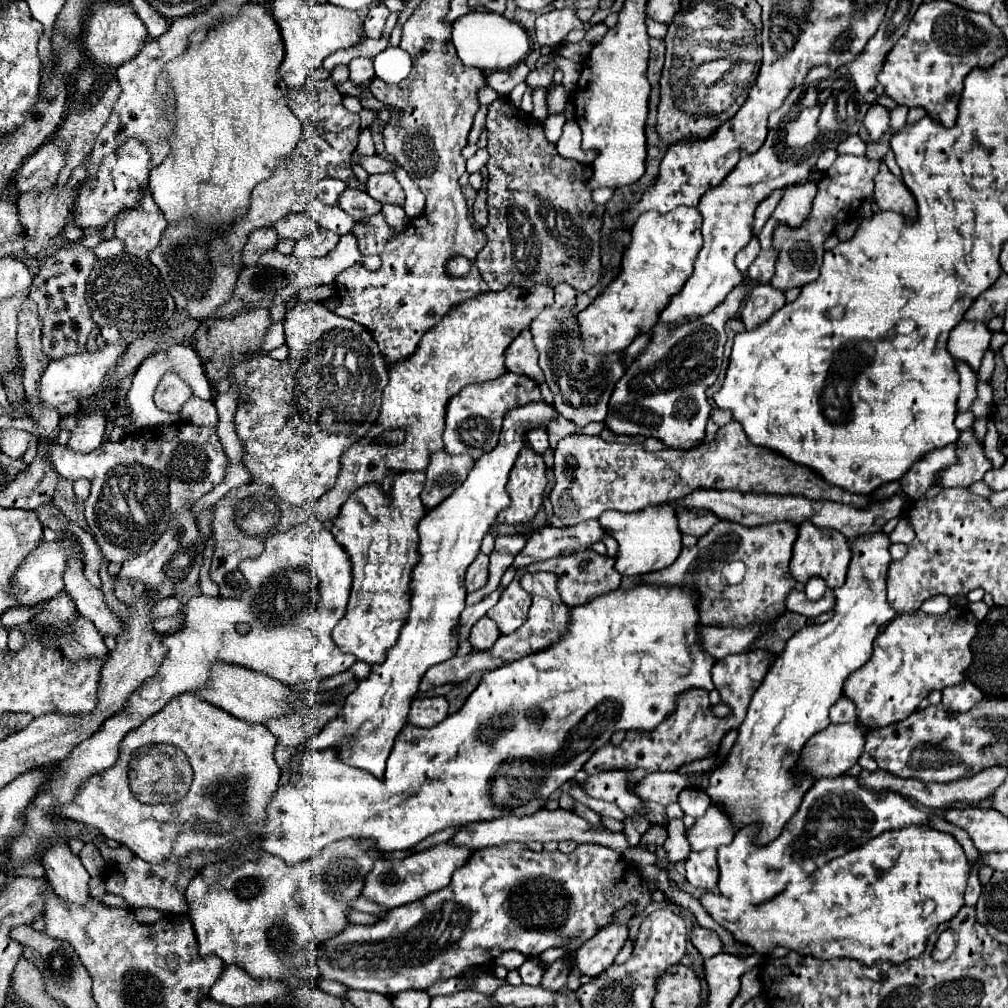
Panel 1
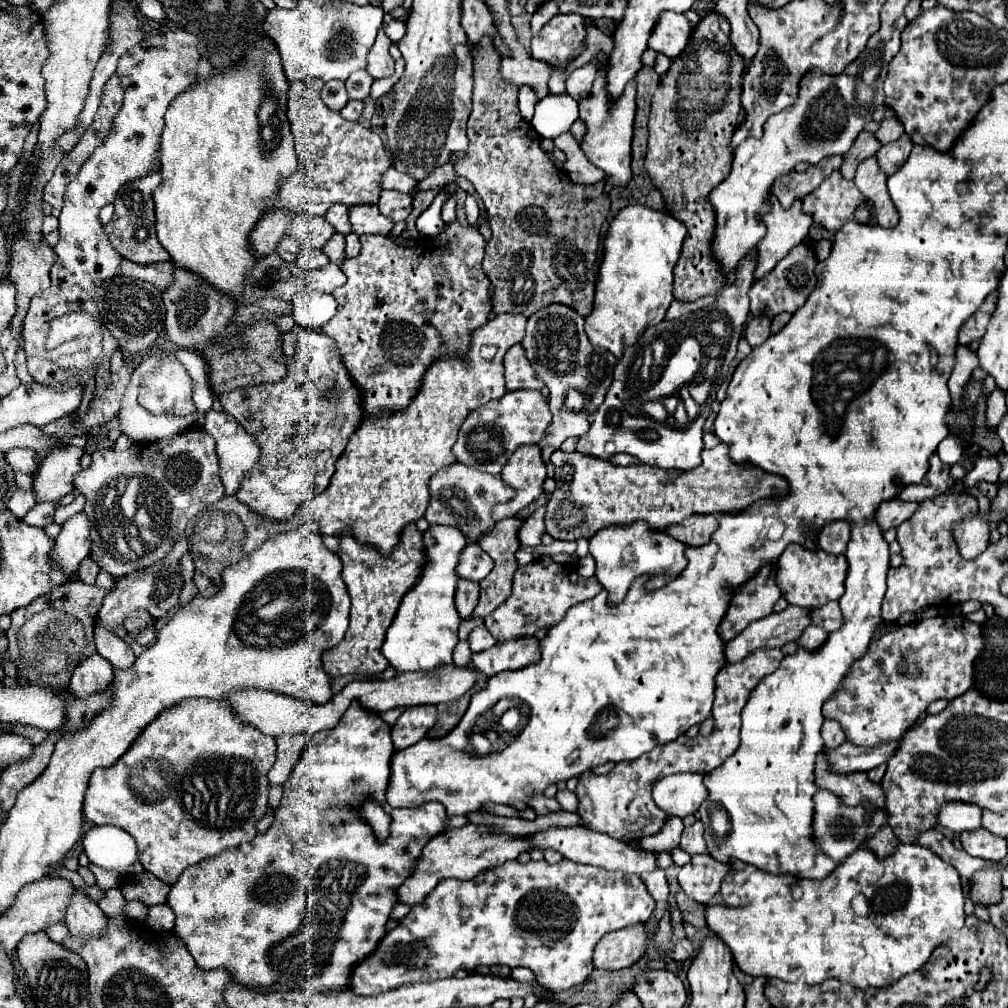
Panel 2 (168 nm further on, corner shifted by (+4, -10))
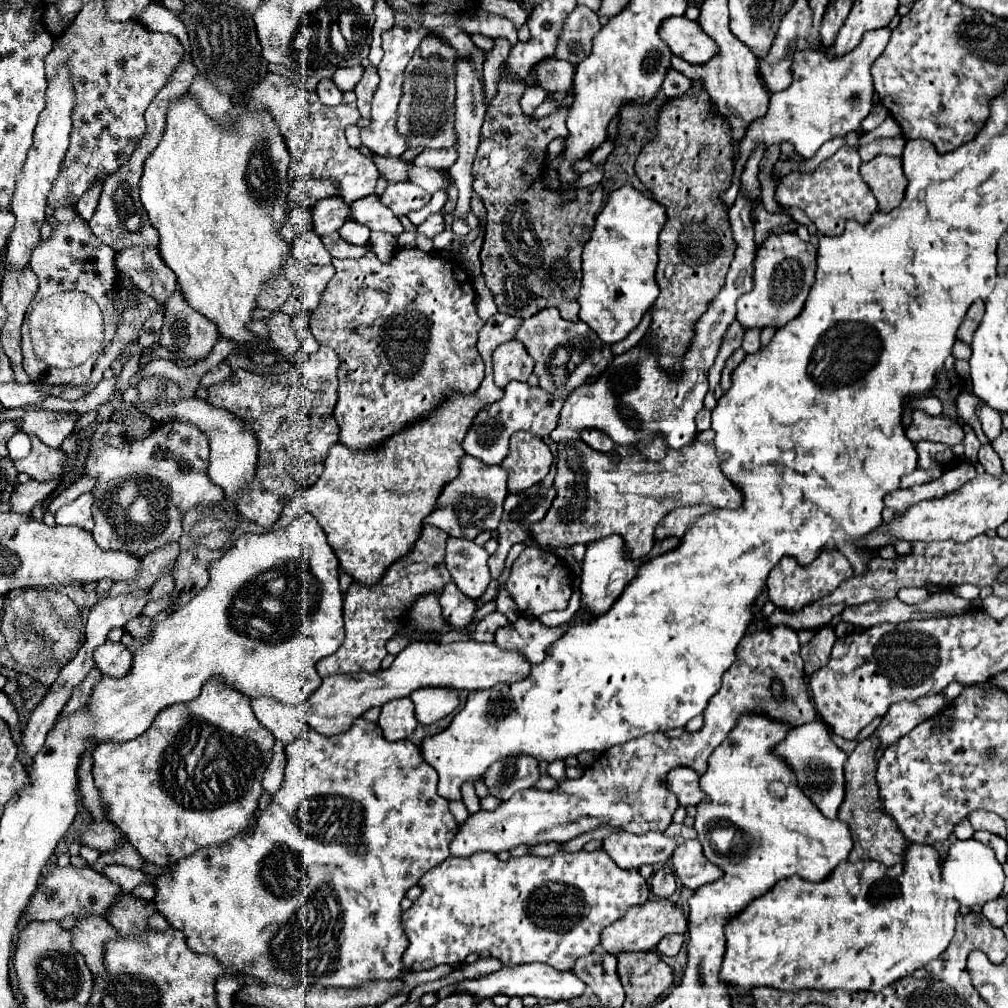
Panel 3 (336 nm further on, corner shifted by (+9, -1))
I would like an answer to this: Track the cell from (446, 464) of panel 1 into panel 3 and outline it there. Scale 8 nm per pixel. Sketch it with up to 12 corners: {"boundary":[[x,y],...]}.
{"boundary":[[463,455],[423,523],[475,539],[499,525],[507,473]]}

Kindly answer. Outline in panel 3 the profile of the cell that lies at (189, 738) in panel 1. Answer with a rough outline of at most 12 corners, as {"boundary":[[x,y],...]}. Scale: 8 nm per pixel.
{"boundary":[[211,681],[93,749],[153,865],[249,825],[275,737]]}

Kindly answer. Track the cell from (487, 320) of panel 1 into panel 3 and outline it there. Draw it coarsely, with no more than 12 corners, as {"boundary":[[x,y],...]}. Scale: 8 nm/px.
{"boundary":[[479,331],[485,379],[449,391],[375,449],[335,443],[273,527],[311,513],[339,567],[377,583],[457,475],[477,411],[503,397]]}

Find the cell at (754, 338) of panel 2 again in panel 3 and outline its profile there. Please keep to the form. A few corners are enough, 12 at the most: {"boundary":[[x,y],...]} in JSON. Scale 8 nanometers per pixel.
{"boundary":[[747,329],[743,337],[745,353],[755,353],[761,347],[761,331]]}

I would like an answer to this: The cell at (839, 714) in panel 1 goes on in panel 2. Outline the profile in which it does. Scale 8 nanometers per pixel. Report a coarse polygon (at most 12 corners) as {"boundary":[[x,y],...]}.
{"boundary":[[826,720],[822,726],[824,744],[832,750],[846,742],[838,722]]}

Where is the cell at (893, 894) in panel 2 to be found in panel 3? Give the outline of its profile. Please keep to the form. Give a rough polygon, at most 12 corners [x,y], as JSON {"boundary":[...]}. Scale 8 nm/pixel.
{"boundary":[[845,859],[725,925],[741,993],[881,991],[955,935],[943,859]]}

